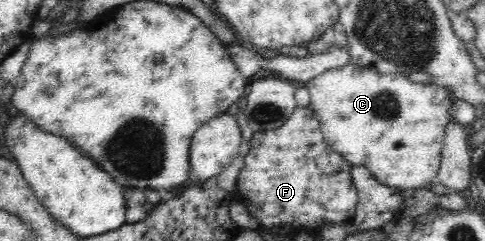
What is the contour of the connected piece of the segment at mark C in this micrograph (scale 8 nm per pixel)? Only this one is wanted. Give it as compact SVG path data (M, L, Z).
M350 62L350 64L344 66L344 68L334 68L334 70L323 72L320 76L309 80L305 84L305 87L310 91L310 106L315 116L321 122L321 132L323 133L326 145L340 154L348 165L351 167L366 167L380 184L394 188L398 190L398 192L405 190L416 191L420 188L428 188L437 181L439 168L441 167L442 144L446 126L448 126L449 122L452 120L450 113L454 101L446 88L438 86L437 84L414 83L408 79L408 76L400 73L378 74L374 68L362 68L362 66L354 64L354 62Z

